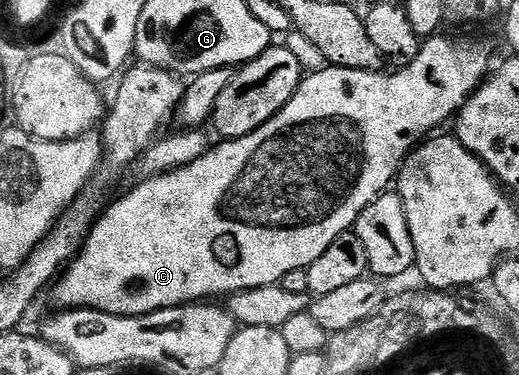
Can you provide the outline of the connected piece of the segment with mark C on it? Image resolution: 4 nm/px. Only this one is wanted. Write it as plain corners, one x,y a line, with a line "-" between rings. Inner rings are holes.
444,35
429,37
421,44
420,53
411,63
397,68
392,74
371,69
337,69
323,67
317,73
303,78
294,95
278,110
278,112
262,127
250,131
250,135
221,140
221,145
213,144
194,163
184,165
181,169
169,169
166,173
149,176
149,181
136,185
125,197
109,204
96,218
88,236
80,246
79,254
72,258
70,264
59,274
58,280
51,286
50,294
60,304
61,310
97,309
119,317
141,317
159,309
173,309
175,305
191,305
205,299
223,298
225,295
241,293
247,289
257,289
267,285
279,285
280,280
290,271
307,269
338,235
349,232
355,226
358,215
374,199
379,197
395,182
397,173
408,154
421,144
443,121
451,122
466,99
480,82
488,76
488,53
480,45
472,41
447,41

